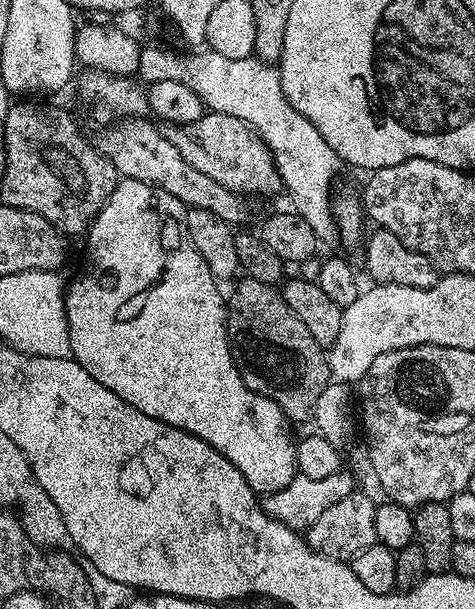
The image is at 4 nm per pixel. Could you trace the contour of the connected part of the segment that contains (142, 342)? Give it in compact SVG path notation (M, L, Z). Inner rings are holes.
M122 178L119 181L112 196L108 196L104 208L100 208L100 212L94 217L90 229L85 235L84 241L86 241L87 248L90 249L90 267L74 283L71 281L66 288L66 319L68 320L70 353L74 361L84 368L84 372L88 372L88 376L92 376L92 380L100 380L100 384L104 384L104 388L108 388L108 392L116 392L116 396L120 396L120 400L132 404L134 410L144 412L144 416L149 418L158 418L168 426L180 428L192 436L212 444L212 448L216 448L216 452L220 452L220 456L232 460L232 464L236 464L236 468L240 468L240 476L244 476L244 480L248 480L248 484L254 489L255 494L265 496L284 488L294 479L295 474L298 473L298 461L296 460L298 447L295 439L290 439L289 428L291 429L291 427L288 425L288 419L282 409L271 398L260 396L247 388L232 360L230 341L226 335L227 299L218 291L219 279L212 276L208 264L204 264L204 260L200 260L200 252L196 252L190 244L190 237L186 231L186 212L187 207L183 206L179 198L164 192L150 182L141 182L131 178Z

